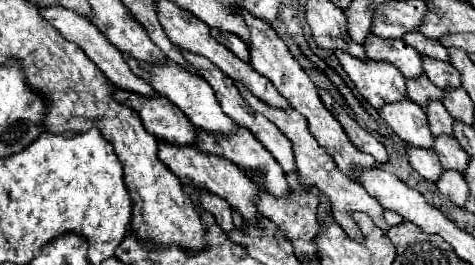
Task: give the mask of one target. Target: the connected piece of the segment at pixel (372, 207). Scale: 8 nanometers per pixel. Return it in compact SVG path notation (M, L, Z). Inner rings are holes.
M234 82L234 84L240 88L242 98L250 104L250 108L252 108L254 112L260 112L262 116L266 116L272 124L276 124L276 126L282 130L282 134L286 134L286 138L292 142L292 148L294 148L294 154L296 154L296 166L298 166L298 174L302 176L302 182L304 182L304 184L312 184L312 186L316 186L316 188L320 188L320 190L324 192L324 196L326 196L326 198L330 200L330 204L332 204L332 216L334 216L334 220L344 228L344 232L346 232L350 238L354 238L354 240L358 240L358 242L364 244L362 230L360 230L360 226L358 226L358 224L354 222L354 218L352 218L352 212L356 212L356 210L368 214L368 216L374 220L374 224L386 232L388 224L386 224L386 220L384 220L384 210L380 208L378 200L374 200L358 182L350 180L348 176L344 176L344 174L338 170L338 166L334 164L334 160L330 160L330 156L326 156L326 150L314 140L314 136L310 136L306 118L304 118L300 112L296 112L296 110L292 110L292 112L288 110L288 112L286 112L286 110L280 110L280 108L272 108L272 106L264 104L262 100L258 100L256 96L252 96L242 84L238 84L238 82Z

